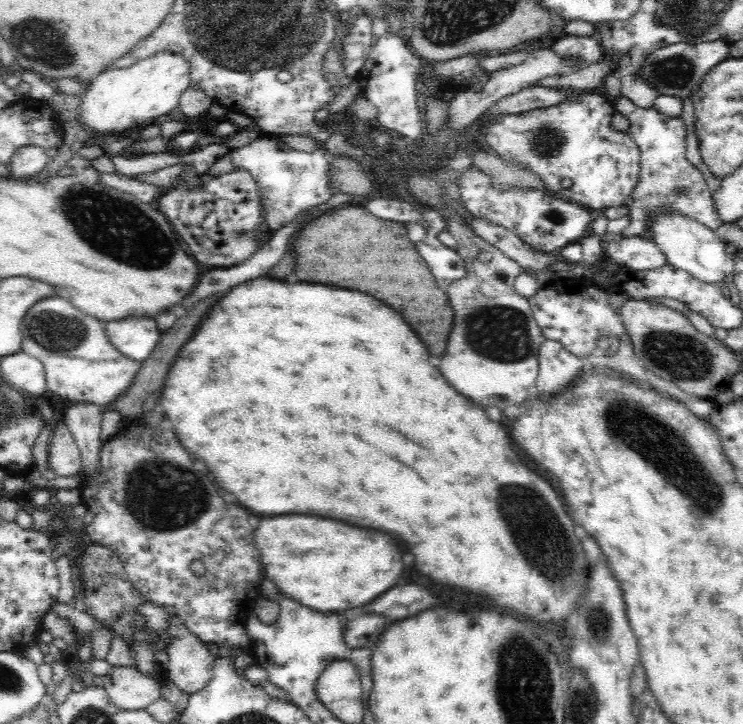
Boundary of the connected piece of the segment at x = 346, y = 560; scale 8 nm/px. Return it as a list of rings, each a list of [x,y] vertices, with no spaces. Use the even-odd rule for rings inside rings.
[[[284,514],[264,518],[258,530],[254,532],[254,541],[261,556],[264,577],[272,581],[283,595],[318,611],[338,612],[362,606],[364,602],[370,602],[372,598],[392,588],[404,572],[402,548],[396,544],[396,540],[392,540],[392,536],[368,528],[350,526],[346,522],[330,518],[316,518],[306,514]]]

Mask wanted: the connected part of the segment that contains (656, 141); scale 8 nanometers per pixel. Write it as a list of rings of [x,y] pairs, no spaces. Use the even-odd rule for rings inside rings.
[[[624,97],[618,98],[616,102],[613,103],[615,106],[615,111],[620,112],[622,116],[625,116],[628,120],[628,128],[624,131],[626,136],[630,136],[632,142],[639,148],[640,162],[639,162],[639,173],[636,184],[632,187],[631,193],[628,199],[631,203],[626,206],[629,209],[629,223],[628,226],[623,230],[621,234],[604,234],[602,235],[602,240],[608,243],[612,239],[618,240],[620,235],[637,237],[642,235],[644,226],[648,223],[649,216],[660,207],[670,207],[690,218],[695,218],[700,224],[706,226],[710,230],[718,230],[722,224],[725,222],[720,217],[718,209],[716,209],[716,203],[714,203],[714,197],[712,197],[712,192],[704,179],[702,171],[692,165],[684,152],[686,152],[686,124],[682,117],[672,118],[662,114],[658,111],[654,105],[649,107],[634,106],[630,100]],[[680,187],[686,187],[686,190],[682,194],[675,194],[675,190]]]

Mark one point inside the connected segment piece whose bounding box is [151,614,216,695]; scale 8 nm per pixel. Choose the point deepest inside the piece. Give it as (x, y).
(190, 665)

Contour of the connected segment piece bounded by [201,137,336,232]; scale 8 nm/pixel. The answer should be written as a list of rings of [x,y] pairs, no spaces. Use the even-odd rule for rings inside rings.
[[[262,137],[244,147],[230,150],[201,178],[221,175],[239,168],[248,169],[260,187],[261,200],[268,200],[266,208],[263,208],[264,226],[267,232],[273,232],[282,225],[296,220],[298,214],[324,204],[336,196],[336,189],[330,183],[330,170],[334,164],[333,158],[336,156],[330,156],[330,154],[327,150],[320,150],[320,148],[310,153],[294,150],[283,140]]]

